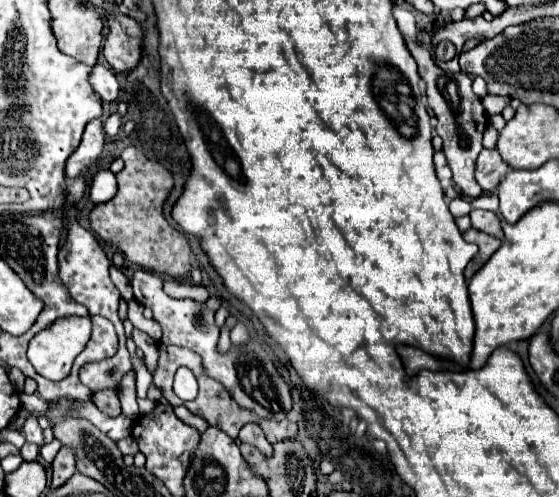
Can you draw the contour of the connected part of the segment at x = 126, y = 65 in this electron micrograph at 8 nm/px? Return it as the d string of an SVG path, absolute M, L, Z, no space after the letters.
M109 16L109 34L103 42L103 56L115 72L135 70L143 56L143 26L129 16Z

